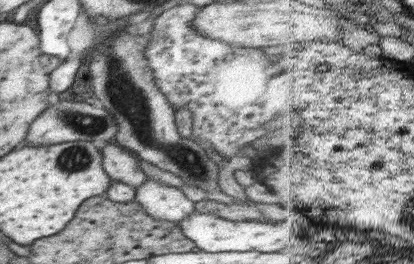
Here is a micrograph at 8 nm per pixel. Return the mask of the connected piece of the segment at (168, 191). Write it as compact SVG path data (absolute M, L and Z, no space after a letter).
M147 179L135 191L135 200L152 219L169 221L178 225L195 211L195 202L188 199L176 187L162 185L160 181Z

